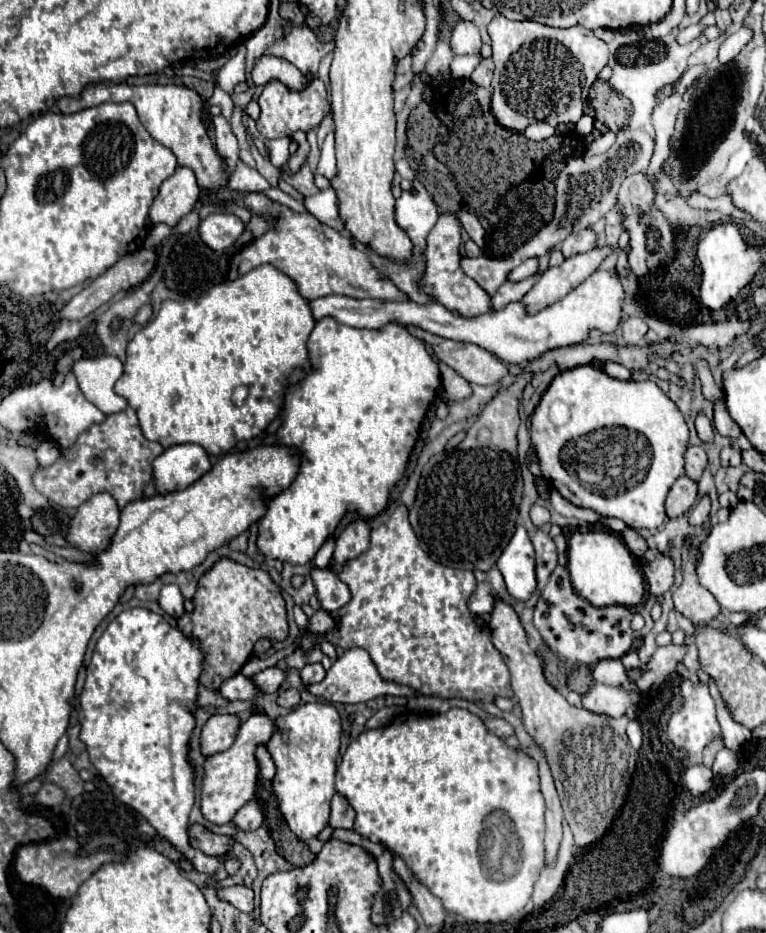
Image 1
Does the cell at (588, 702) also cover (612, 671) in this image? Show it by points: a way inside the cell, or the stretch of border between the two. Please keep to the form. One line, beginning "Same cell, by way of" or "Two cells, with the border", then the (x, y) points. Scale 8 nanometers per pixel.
Two cells, with the border (595, 682), (609, 684), (612, 686), (619, 686), (633, 691), (638, 691)

